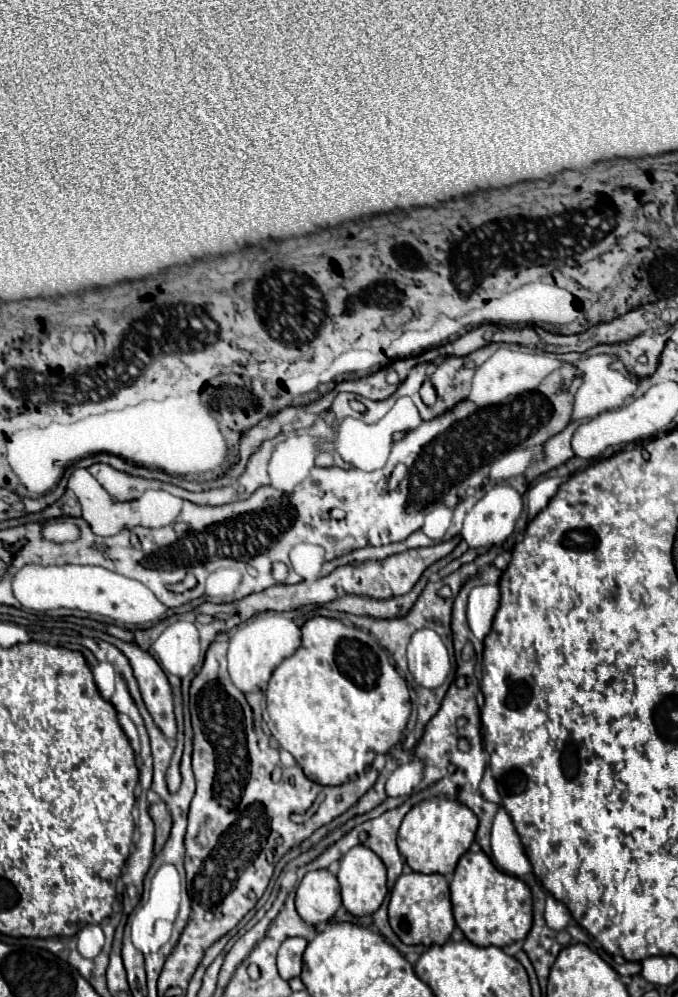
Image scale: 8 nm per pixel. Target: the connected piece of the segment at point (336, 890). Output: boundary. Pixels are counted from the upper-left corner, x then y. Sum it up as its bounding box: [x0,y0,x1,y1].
[296,870,340,924]

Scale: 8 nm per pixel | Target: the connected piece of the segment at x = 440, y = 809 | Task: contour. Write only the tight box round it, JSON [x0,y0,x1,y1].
[398,798,478,876]

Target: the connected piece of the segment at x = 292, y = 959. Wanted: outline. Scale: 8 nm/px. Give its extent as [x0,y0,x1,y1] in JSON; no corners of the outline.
[278,938,306,980]

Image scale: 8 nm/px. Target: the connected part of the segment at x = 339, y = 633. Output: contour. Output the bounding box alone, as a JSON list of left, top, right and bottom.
[266,616,412,786]

